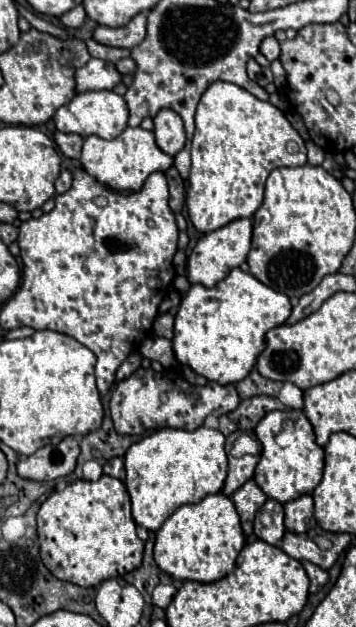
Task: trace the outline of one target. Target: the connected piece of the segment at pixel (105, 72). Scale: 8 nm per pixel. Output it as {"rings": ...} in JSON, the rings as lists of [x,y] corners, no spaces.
{"rings":[[[91,59],[87,65],[75,71],[75,89],[79,93],[85,91],[103,91],[111,89],[121,81],[121,75],[117,73],[115,65],[101,59]]]}

